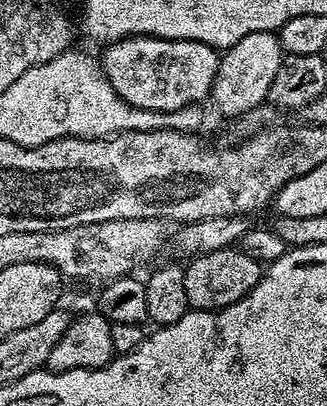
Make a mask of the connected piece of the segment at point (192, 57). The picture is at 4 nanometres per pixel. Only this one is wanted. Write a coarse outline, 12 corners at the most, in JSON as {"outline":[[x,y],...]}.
{"outline":[[193,39],[108,44],[105,78],[144,111],[213,90],[219,55]]}

